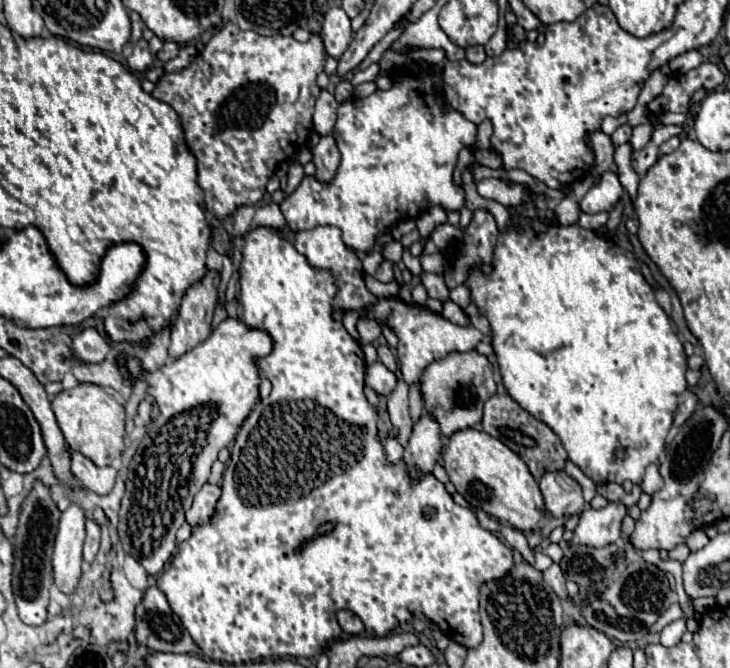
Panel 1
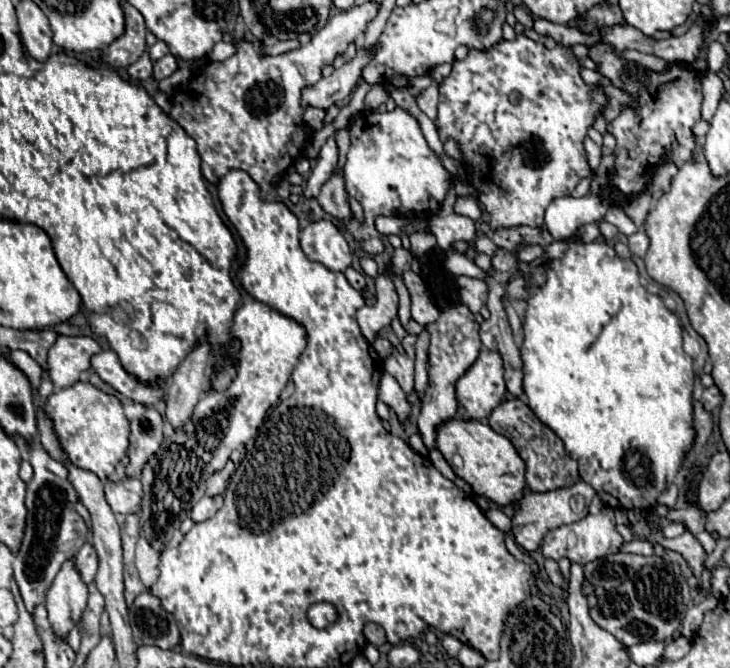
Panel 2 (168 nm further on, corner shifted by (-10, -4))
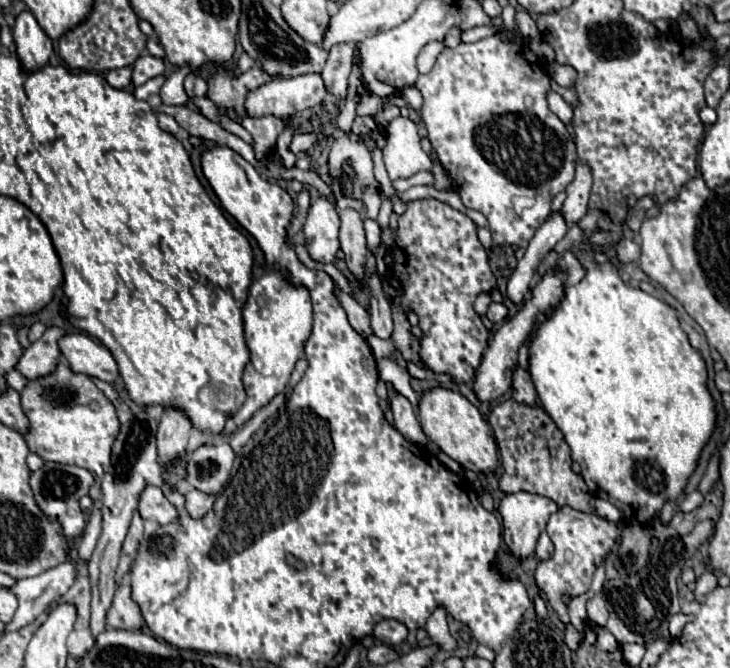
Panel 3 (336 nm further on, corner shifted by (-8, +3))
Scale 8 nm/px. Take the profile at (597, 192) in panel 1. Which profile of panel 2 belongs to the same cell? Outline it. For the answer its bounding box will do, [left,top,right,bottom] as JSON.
[545,195,607,241]

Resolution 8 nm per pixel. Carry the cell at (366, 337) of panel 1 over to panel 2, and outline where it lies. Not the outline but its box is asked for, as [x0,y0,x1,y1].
[357,275,399,341]

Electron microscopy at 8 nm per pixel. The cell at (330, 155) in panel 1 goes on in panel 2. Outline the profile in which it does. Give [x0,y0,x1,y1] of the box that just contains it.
[317,173,351,221]

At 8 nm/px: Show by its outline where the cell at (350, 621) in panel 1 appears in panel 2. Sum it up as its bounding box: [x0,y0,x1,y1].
[365,623,387,647]

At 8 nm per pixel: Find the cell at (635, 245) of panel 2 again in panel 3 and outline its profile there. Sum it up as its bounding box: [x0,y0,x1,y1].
[617,240,641,262]

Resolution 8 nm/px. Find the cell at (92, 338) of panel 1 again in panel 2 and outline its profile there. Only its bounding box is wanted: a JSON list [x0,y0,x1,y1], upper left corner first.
[45,335,101,389]

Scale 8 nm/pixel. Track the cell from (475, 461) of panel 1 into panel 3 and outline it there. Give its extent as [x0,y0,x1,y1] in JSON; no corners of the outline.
[419,388,499,476]

